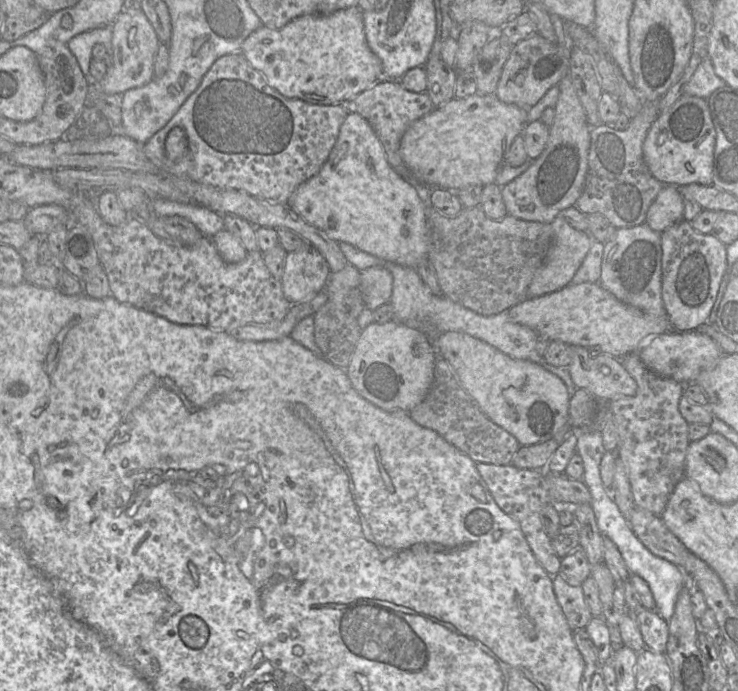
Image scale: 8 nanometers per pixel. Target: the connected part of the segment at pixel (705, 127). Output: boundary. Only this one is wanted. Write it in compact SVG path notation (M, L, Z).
M683 94L671 107L659 113L643 142L644 161L654 178L663 185L682 187L692 183L713 184L715 128L706 99Z

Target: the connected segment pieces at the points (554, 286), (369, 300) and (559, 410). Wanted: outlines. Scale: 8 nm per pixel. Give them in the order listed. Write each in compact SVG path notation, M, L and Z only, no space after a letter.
M557 216L551 222L551 227L553 230L552 244L542 266L536 272L528 287L527 298L540 297L556 292L571 284L572 278L584 261L594 241L589 233L574 229L560 216Z
M372 266L362 270L360 277L366 308L375 310L390 302L393 277L387 269L381 266Z
M458 331L440 334L437 339L437 352L439 358L449 363L461 386L477 401L483 413L511 433L521 446L550 440L568 423L571 394L559 377L540 364L513 358L481 339Z

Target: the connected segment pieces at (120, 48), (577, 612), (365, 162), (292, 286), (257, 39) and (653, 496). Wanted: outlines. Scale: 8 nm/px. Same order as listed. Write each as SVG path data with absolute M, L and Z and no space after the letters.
M142 9L132 12L122 10L112 24L113 55L111 65L105 77L94 82L91 75L89 83L94 83L102 92L114 95L123 94L132 88L142 87L154 78L154 61L160 45L160 40Z
M561 574L552 576L556 599L562 608L570 628L585 628L592 614L585 602L581 586L571 586Z
M348 113L346 119L340 127L337 141L327 159L325 164L322 166L320 171L311 177L310 179L303 182L291 195L287 202L296 213L298 213L305 221L309 224L317 227L324 231L330 238L336 242L346 242L356 247L357 249L403 266L416 268L417 265L422 261L428 259L428 251L431 243L430 232L426 222L425 208L426 205L422 198L419 196L419 192L415 186L404 180L395 170L389 165L383 146L375 134L374 130L358 113Z
M312 245L288 252L281 278L284 296L298 303L326 288L331 270L322 254Z
M350 7L326 16L303 15L280 29L262 25L245 39L238 52L264 76L269 86L287 98L311 104L345 104L384 79L381 61L366 41L362 15L359 7Z
M629 353L618 359L636 381L637 392L631 397L616 397L606 402L619 435L616 455L626 467L635 505L661 517L676 484L685 476L686 452L690 444L689 424L679 411L679 402L686 384L651 371L642 362L638 353Z

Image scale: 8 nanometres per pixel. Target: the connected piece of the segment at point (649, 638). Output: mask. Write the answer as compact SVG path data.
M635 610L638 625L647 649L656 653L665 653L669 638L668 621L664 620L655 610Z

